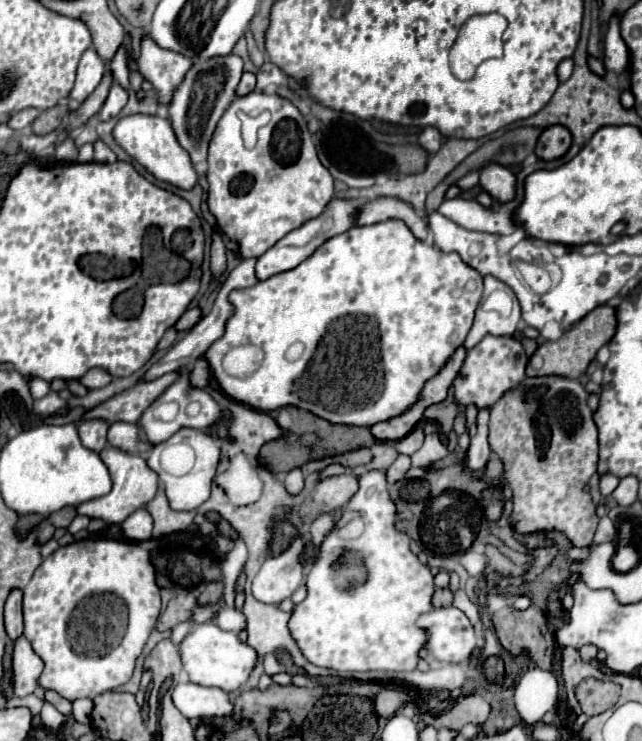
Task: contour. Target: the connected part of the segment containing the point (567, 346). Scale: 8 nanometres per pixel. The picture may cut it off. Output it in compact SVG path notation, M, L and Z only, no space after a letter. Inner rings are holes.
M611 305L597 307L595 311L591 311L591 315L583 317L577 325L573 325L569 331L565 331L561 339L543 343L531 355L529 365L527 365L527 375L529 377L535 377L535 375L563 375L563 377L569 377L569 379L577 379L579 375L585 373L589 363L595 359L597 351L613 339L615 331L617 331L617 311L615 311L615 307L611 307Z

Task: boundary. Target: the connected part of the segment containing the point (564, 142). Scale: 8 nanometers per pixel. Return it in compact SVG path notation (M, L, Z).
M553 125L541 133L535 153L537 157L551 161L563 157L569 151L569 145L571 145L571 133L563 125Z

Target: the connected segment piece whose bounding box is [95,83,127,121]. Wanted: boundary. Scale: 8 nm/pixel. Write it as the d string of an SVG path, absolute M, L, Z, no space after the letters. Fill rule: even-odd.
M113 83L101 111L95 117L101 119L101 121L109 121L109 119L119 115L119 111L125 107L125 103L127 103L127 91L121 89L117 83Z

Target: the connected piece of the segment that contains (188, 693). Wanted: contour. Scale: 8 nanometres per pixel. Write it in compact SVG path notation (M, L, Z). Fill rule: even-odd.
M179 683L173 691L175 707L187 719L199 717L233 717L235 707L231 707L231 697L217 687L201 687L195 683Z

